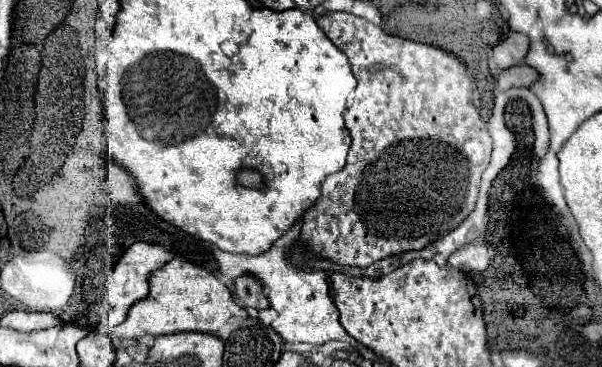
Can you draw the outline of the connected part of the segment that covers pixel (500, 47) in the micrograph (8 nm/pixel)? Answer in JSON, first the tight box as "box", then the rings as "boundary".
{"box":[492,33,530,69],"boundary":[[[510,33],[504,41],[500,41],[496,47],[492,47],[492,59],[500,69],[520,65],[528,53],[528,45],[530,45],[530,41],[526,35]]]}

